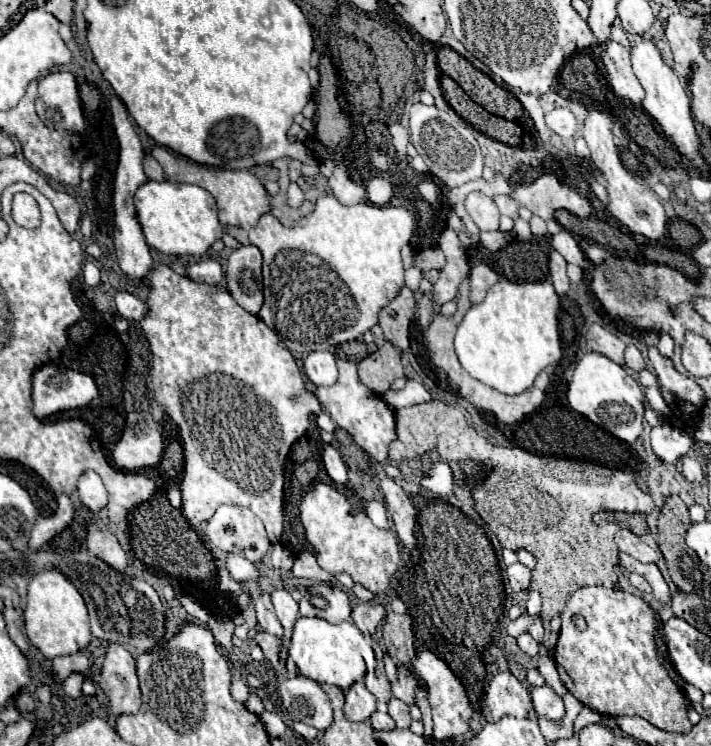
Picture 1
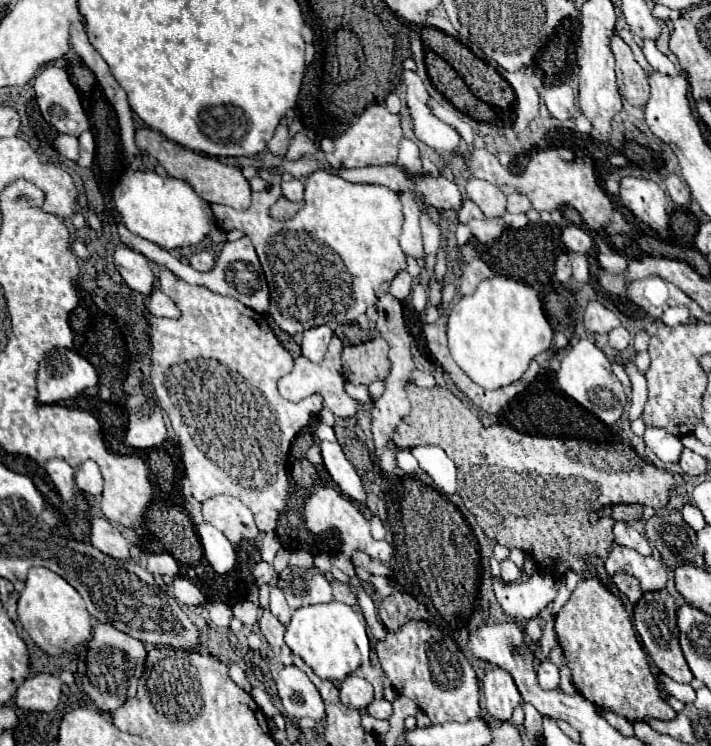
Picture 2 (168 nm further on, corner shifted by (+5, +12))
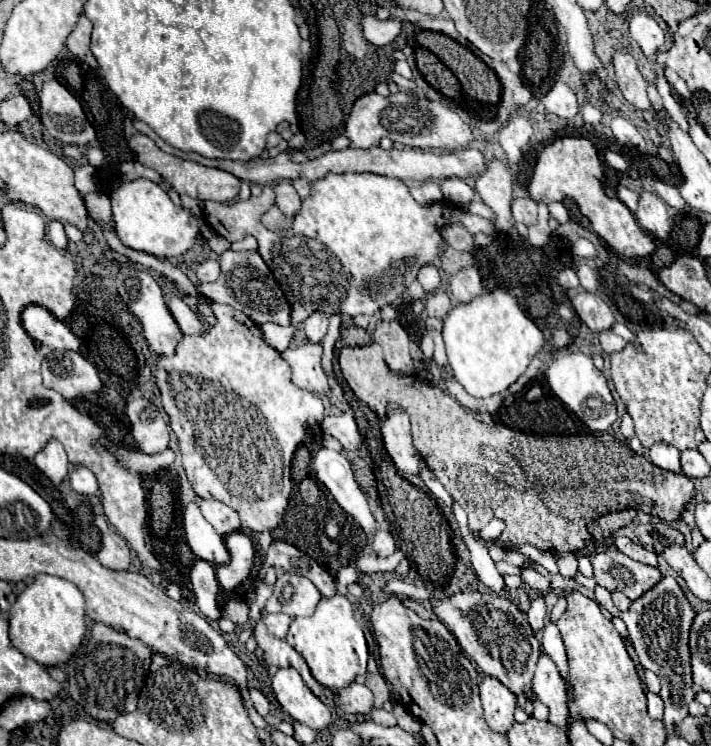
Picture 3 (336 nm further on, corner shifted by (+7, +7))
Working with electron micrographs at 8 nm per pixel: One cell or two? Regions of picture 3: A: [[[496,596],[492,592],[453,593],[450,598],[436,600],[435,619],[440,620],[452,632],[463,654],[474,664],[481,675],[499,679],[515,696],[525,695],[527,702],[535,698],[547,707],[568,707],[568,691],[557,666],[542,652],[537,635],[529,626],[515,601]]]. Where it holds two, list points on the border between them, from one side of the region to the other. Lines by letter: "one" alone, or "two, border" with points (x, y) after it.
A: two, border (542, 652), (536, 660), (531, 680), (532, 689), (536, 697)

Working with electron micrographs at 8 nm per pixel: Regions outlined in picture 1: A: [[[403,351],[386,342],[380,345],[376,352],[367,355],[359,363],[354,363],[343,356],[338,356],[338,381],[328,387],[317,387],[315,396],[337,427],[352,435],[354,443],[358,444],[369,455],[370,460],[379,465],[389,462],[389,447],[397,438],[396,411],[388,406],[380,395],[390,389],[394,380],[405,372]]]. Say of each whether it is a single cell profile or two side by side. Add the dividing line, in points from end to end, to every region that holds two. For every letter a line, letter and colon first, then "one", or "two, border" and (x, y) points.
A: two, border (357, 363), (356, 373), (358, 378), (379, 395)

